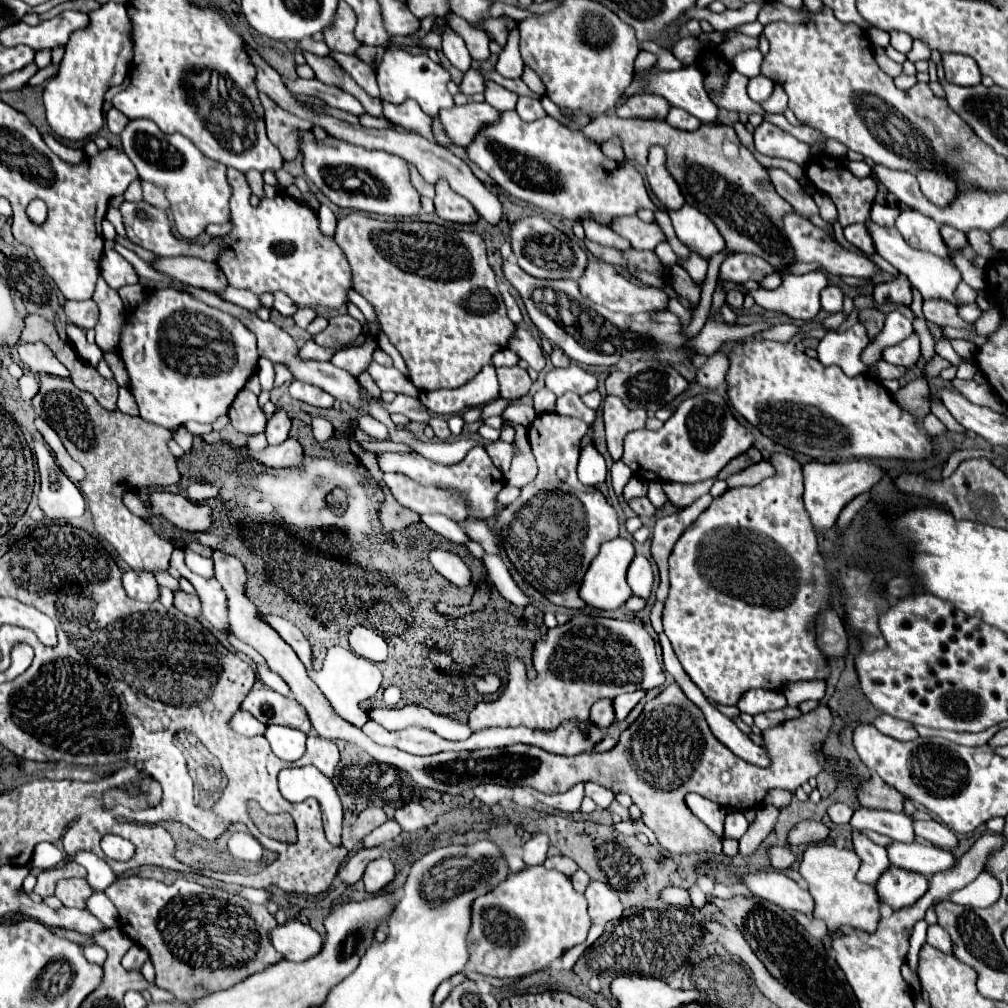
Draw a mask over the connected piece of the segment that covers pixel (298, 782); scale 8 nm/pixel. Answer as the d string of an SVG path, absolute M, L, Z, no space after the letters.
M316 766L284 768L278 774L280 792L290 802L302 802L306 798L316 798L322 808L326 838L332 844L340 844L342 834L342 804L334 790L332 780L322 774Z

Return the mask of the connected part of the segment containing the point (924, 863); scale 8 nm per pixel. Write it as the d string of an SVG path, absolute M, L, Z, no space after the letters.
M890 842L886 846L890 864L902 870L920 872L924 876L934 876L936 872L948 870L956 856L952 852L936 848L936 846L924 846L924 844L902 844L902 842Z

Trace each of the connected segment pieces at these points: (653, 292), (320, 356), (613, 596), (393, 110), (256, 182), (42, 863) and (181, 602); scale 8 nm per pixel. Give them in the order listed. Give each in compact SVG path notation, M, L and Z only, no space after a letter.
M590 260L584 274L578 280L580 294L584 294L588 300L612 310L612 312L624 312L624 314L636 314L636 312L648 312L648 310L664 310L668 308L668 294L654 286L636 286L628 282L616 268L602 260Z
M312 340L306 342L302 348L300 348L300 356L302 358L308 358L308 360L332 360L332 356L336 354L338 350L328 350L326 346L316 346Z
M614 538L610 542L604 542L600 548L600 554L592 560L588 572L584 574L582 586L580 586L580 598L598 610L618 610L626 604L626 600L632 596L632 590L628 590L626 572L634 556L634 546L630 540Z
M406 100L402 104L388 104L388 102L384 102L384 118L388 118L390 122L394 122L398 126L410 128L410 130L418 132L420 136L424 136L424 138L434 142L432 130L430 130L430 116L424 114L416 106L416 102L412 102L412 100Z
M254 170L252 172L248 172L248 174L246 174L246 178L248 178L248 184L250 184L250 188L252 188L252 194L256 194L258 198L262 198L262 196L264 196L264 194L262 194L262 186L264 186L262 174Z
M42 842L34 848L34 854L30 858L30 866L40 868L40 870L48 870L48 868L54 868L61 861L64 862L64 854L54 844Z
M174 592L174 606L182 612L182 614L188 614L190 618L200 618L200 600L196 596L190 596L186 592Z

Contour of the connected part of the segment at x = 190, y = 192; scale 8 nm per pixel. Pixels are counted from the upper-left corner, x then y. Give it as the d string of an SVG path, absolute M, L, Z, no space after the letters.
M130 120L120 134L122 150L132 160L142 180L166 188L172 220L182 238L196 238L212 222L228 222L230 184L226 182L226 166L206 158L182 134L162 134L154 122Z

